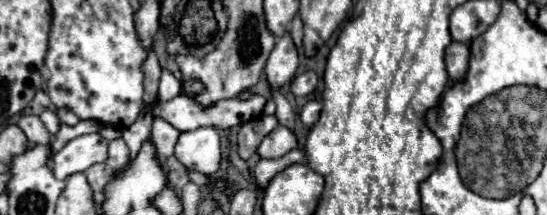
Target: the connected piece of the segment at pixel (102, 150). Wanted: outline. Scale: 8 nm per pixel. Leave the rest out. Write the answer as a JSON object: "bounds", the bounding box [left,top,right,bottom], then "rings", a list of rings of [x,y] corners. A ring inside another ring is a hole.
{"bounds":[52,133,108,179],"rings":[[[100,133],[82,135],[82,137],[76,137],[76,139],[68,141],[68,143],[64,145],[64,149],[54,155],[52,171],[54,171],[54,175],[56,175],[58,179],[66,179],[66,177],[72,175],[72,173],[86,171],[86,169],[88,169],[90,165],[94,165],[94,163],[102,163],[106,157],[108,157],[108,141],[106,141]]]}

